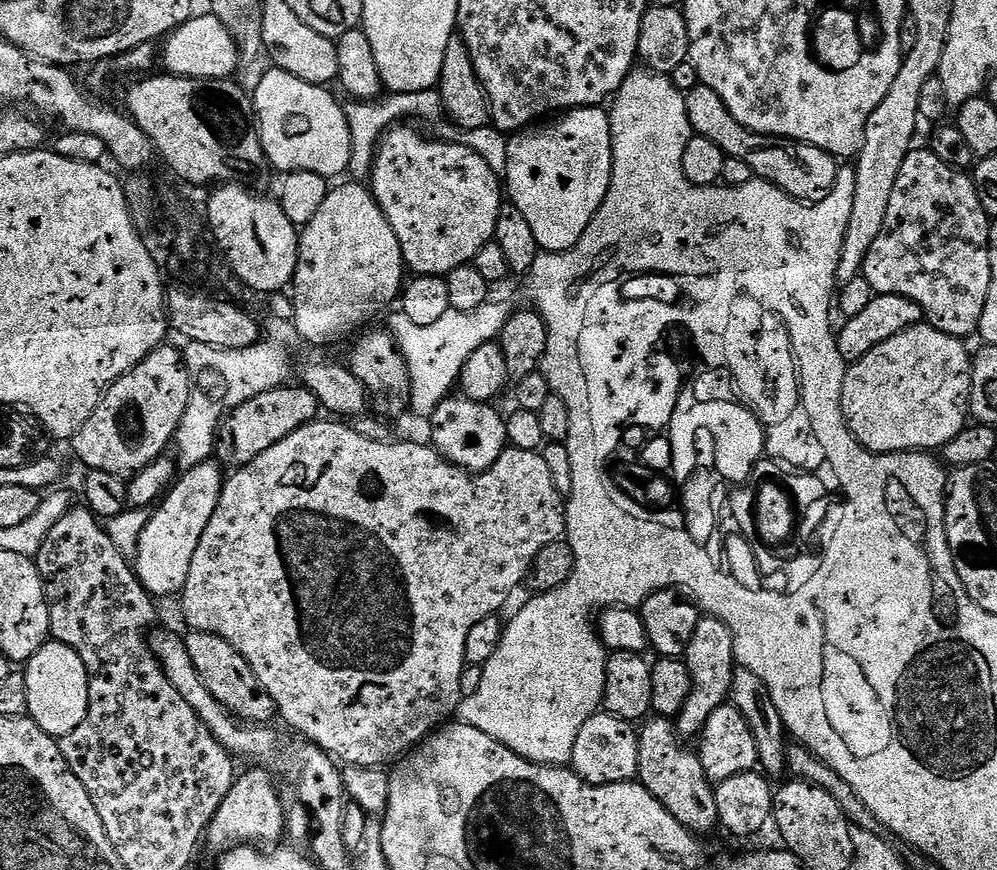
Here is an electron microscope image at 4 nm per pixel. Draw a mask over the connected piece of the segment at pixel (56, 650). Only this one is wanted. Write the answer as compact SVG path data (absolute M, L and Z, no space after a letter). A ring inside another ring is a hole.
M49 642L37 650L26 662L26 698L28 715L46 734L69 736L88 713L88 671L74 650L65 644Z

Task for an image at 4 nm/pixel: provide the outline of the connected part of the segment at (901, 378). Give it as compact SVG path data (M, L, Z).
M927 322L915 324L910 330L902 330L902 334L894 334L894 338L882 342L882 346L874 346L870 354L866 354L858 362L848 365L848 373L842 382L842 410L844 420L848 423L849 430L854 434L854 438L863 448L869 452L879 452L887 454L889 452L927 452L933 450L943 450L956 435L965 428L970 420L970 394L972 393L972 357L973 353L968 352L968 348L963 339L950 334L942 334L942 330L934 330Z

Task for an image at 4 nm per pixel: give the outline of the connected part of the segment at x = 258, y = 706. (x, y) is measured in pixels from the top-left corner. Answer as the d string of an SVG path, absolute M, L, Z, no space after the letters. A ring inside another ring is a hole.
M189 631L186 636L186 650L190 650L190 659L194 661L194 670L198 678L204 683L206 690L210 690L210 694L224 707L225 712L249 726L268 726L273 723L272 719L277 719L274 698L270 698L270 694L266 694L266 690L261 688L246 658L242 658L242 654L238 654L238 650L230 646L230 642L214 634Z

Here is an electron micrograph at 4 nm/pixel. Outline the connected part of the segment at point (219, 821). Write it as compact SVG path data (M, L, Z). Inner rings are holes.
M260 766L249 769L249 772L241 771L237 775L230 786L230 794L222 798L222 806L218 806L214 818L208 823L206 844L216 854L223 854L241 846L276 846L283 841L280 839L285 839L286 804L282 796L280 800L280 792L272 781L273 773Z

